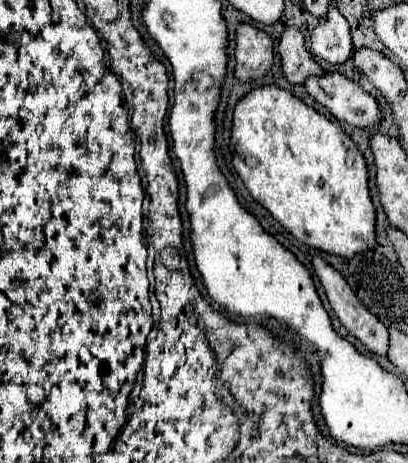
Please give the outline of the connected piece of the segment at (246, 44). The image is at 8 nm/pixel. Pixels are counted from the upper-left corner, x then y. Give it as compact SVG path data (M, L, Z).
M248 23L236 31L236 77L242 83L256 81L270 73L274 65L272 37Z

